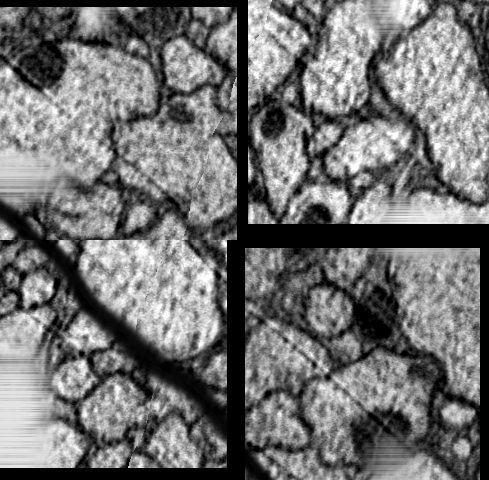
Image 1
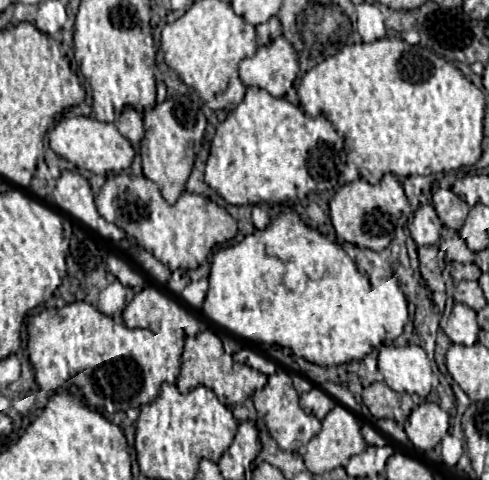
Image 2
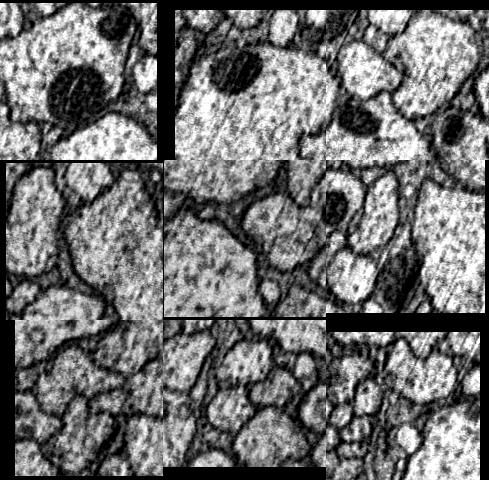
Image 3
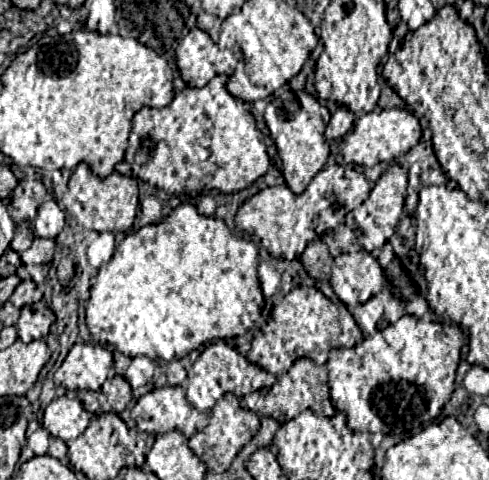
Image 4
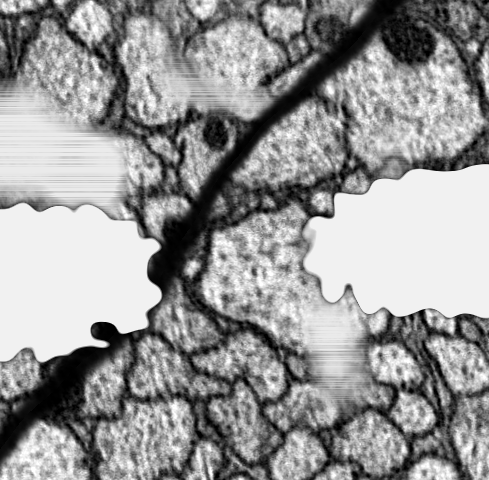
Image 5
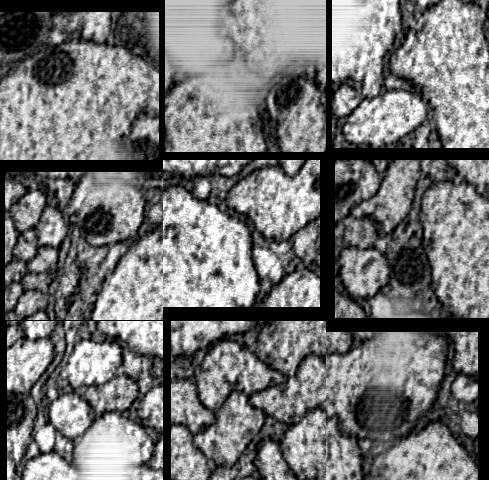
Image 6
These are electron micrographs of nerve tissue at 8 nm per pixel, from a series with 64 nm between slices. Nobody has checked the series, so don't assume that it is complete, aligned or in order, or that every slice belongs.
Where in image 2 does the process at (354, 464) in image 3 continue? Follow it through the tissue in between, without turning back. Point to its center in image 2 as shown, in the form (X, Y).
(468, 291)

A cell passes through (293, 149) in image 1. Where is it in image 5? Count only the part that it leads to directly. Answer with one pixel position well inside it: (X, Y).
(209, 145)

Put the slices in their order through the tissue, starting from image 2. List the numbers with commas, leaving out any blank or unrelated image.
2, 6, 4, 1, 5, 3

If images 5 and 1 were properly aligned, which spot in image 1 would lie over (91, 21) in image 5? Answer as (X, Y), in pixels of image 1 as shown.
(404, 7)

